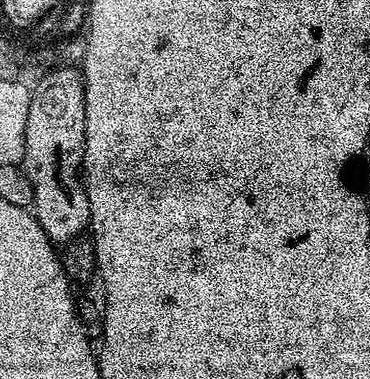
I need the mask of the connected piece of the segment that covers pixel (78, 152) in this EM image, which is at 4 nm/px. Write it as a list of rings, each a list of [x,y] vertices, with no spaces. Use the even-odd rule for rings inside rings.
[[[60,66],[52,70],[31,91],[30,112],[26,120],[24,137],[24,160],[22,169],[32,185],[32,205],[38,224],[46,232],[48,241],[53,244],[65,244],[81,237],[89,229],[90,200],[84,191],[82,171],[84,168],[84,141],[86,140],[86,104],[84,103],[84,76],[72,66]]]

